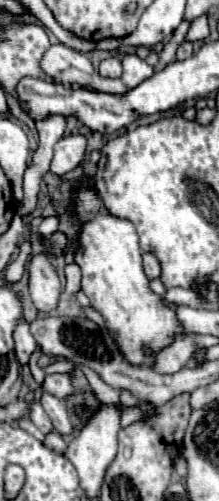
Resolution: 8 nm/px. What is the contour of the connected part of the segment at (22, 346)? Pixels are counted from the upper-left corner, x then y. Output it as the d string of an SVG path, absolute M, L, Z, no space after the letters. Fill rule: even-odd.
M22 320L20 322L20 328L16 328L16 356L18 356L18 362L20 364L28 364L30 356L34 354L36 350L36 342L32 340L32 334L28 332L28 322Z

